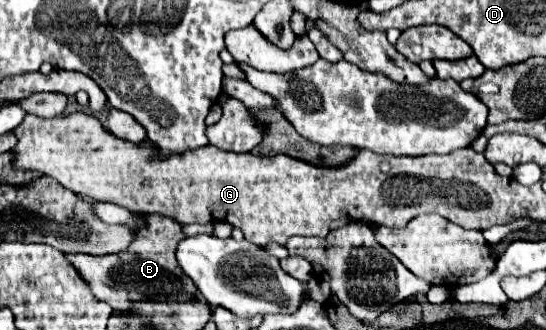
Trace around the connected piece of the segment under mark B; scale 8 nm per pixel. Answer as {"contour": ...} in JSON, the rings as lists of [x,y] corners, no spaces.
{"contour":[[[155,213],[147,217],[147,225],[145,229],[135,229],[135,243],[123,253],[103,257],[67,255],[75,269],[83,273],[83,279],[87,279],[97,299],[123,313],[131,311],[131,303],[135,301],[193,301],[199,295],[197,285],[183,273],[175,259],[177,245],[185,237],[181,223]]]}

